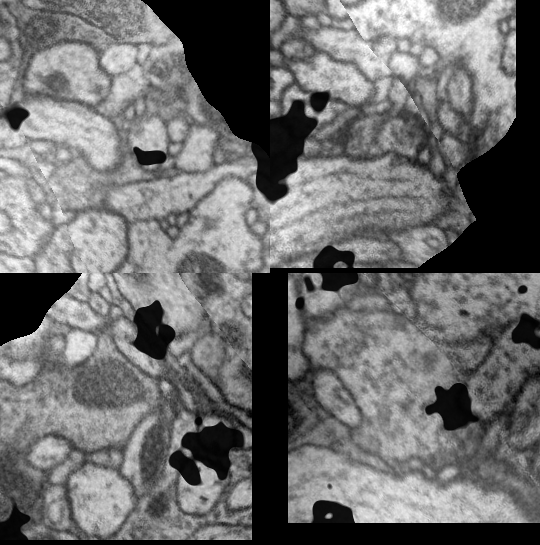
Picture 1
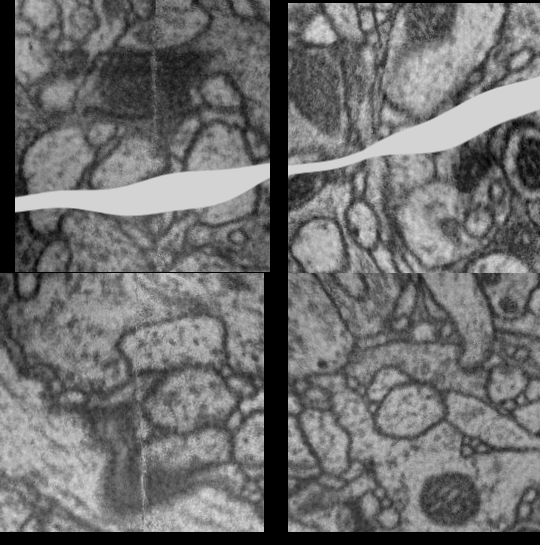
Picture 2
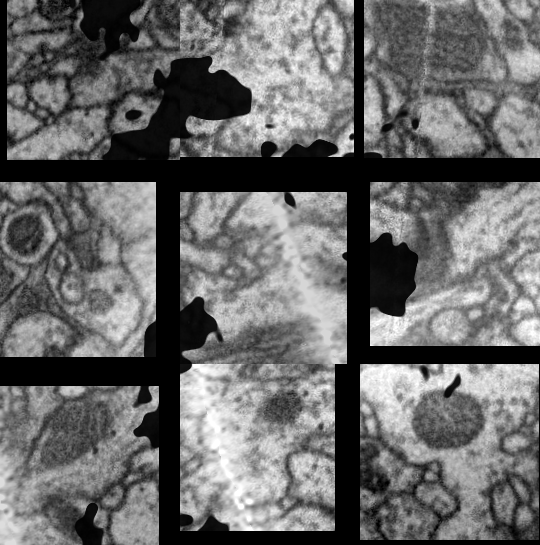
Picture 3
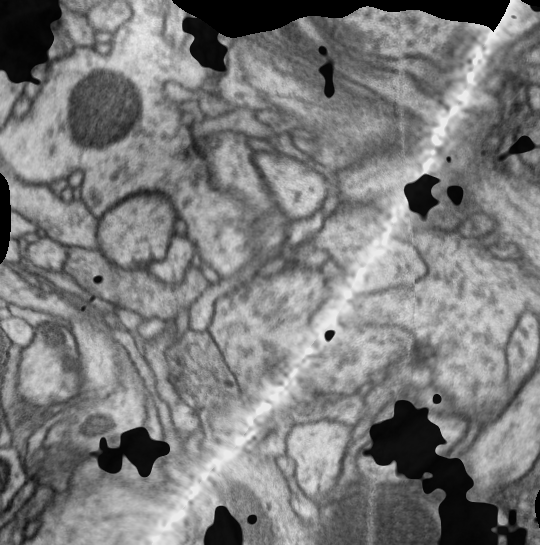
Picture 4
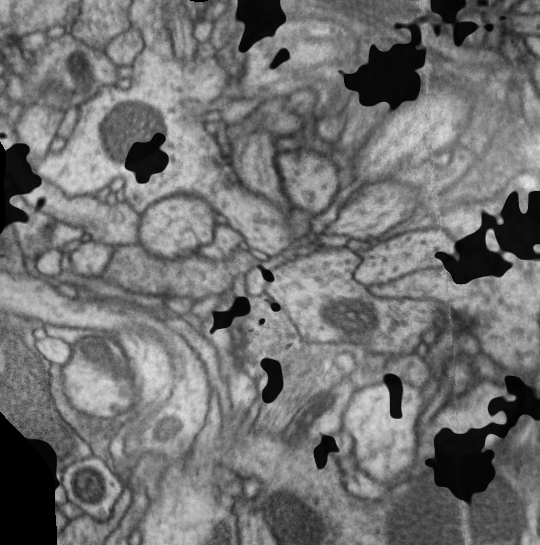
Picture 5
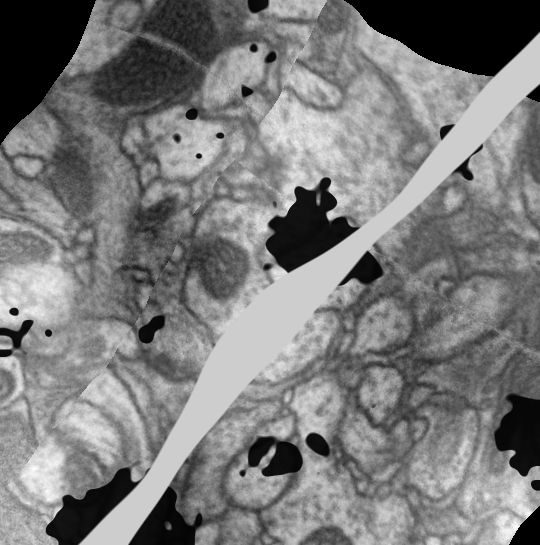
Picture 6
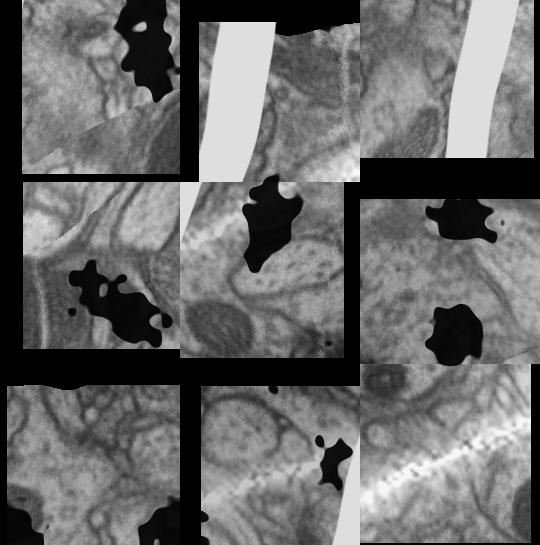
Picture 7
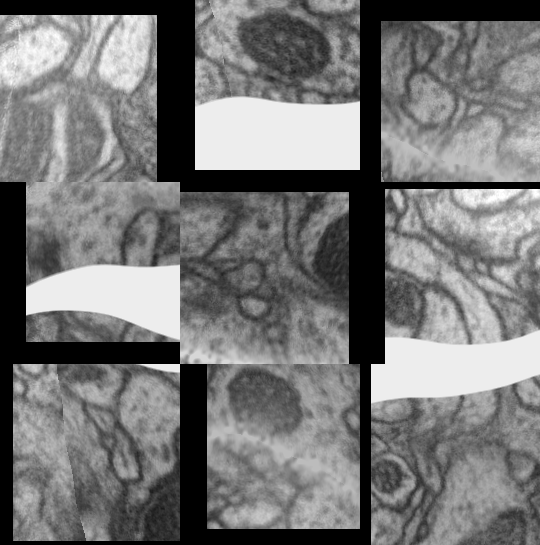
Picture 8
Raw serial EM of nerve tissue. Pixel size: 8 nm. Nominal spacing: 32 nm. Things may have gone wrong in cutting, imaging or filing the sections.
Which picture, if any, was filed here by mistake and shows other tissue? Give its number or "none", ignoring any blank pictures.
none

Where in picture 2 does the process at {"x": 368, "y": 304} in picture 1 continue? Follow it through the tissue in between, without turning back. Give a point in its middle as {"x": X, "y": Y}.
{"x": 145, "y": 241}

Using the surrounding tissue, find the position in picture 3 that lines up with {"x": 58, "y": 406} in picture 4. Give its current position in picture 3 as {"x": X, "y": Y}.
{"x": 56, "y": 312}

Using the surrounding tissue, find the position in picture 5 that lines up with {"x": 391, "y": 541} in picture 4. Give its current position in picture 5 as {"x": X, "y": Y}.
{"x": 484, "y": 518}

